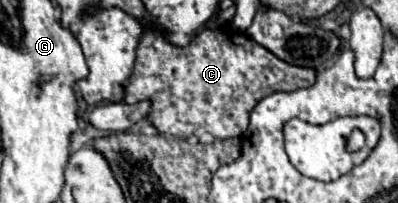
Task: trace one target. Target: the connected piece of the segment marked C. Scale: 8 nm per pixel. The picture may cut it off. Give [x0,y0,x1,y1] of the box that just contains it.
[126,25,316,139]

